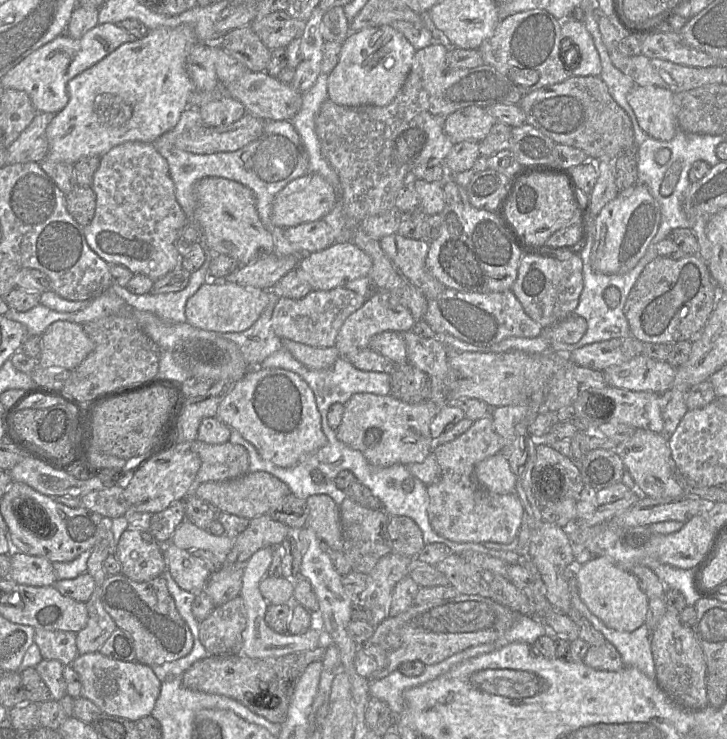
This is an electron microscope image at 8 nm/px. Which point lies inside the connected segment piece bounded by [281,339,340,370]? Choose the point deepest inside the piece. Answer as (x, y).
(317, 358)

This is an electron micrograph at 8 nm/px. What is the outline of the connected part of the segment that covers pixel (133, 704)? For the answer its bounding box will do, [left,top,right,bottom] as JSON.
[71,651,161,722]

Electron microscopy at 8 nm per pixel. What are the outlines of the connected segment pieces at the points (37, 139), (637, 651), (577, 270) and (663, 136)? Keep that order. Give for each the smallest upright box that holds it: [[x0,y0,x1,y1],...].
[[7,112,55,164],[569,577,656,680],[511,254,583,328],[627,85,677,141]]

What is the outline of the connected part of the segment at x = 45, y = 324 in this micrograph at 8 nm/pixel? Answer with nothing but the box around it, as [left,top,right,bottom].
[3,304,72,336]

